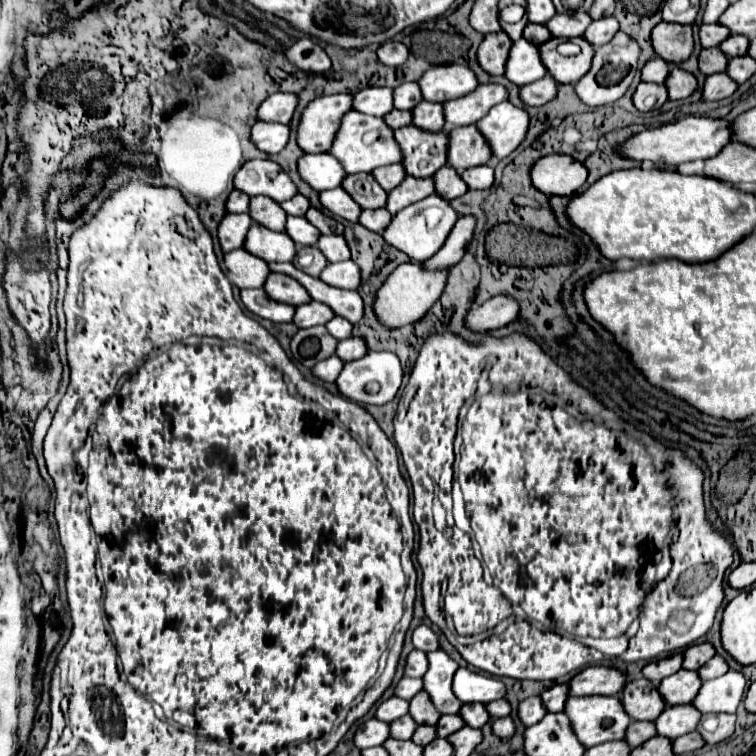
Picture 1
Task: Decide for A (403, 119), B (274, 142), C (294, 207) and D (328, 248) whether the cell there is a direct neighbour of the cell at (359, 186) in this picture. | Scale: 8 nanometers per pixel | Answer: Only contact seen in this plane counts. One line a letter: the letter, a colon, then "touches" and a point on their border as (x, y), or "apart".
A: apart
B: apart
C: apart
D: apart

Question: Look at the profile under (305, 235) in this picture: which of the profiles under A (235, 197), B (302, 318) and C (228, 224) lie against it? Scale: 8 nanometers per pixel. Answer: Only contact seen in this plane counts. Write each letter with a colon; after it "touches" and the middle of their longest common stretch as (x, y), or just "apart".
A: apart
B: apart
C: apart

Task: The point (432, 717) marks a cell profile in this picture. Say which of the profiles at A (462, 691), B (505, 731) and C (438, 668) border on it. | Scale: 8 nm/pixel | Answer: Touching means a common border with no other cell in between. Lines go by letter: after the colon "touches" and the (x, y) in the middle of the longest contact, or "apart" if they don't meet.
A: apart
B: apart
C: touches (431, 702)

